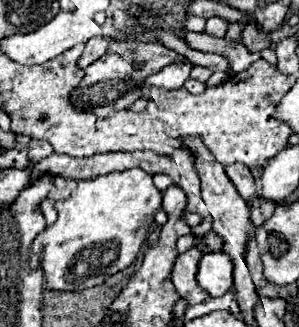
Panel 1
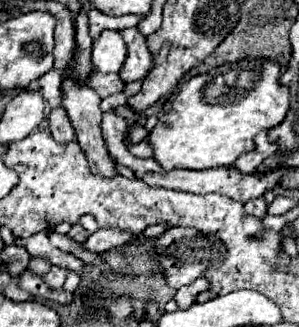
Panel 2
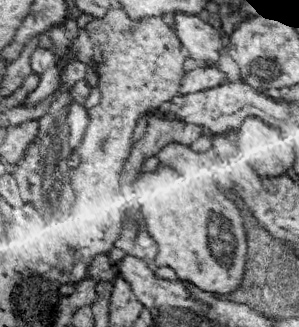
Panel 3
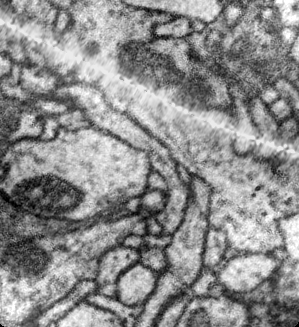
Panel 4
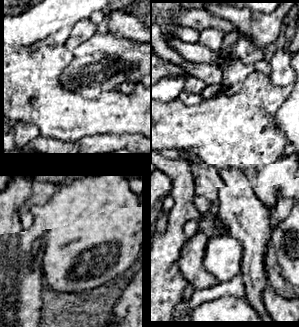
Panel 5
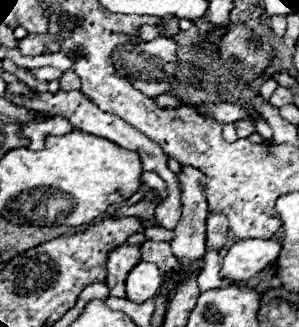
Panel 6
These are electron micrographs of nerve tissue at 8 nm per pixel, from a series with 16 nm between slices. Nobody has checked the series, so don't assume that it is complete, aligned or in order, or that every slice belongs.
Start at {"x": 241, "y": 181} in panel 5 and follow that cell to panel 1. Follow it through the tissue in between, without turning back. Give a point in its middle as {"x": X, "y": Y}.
{"x": 241, "y": 177}

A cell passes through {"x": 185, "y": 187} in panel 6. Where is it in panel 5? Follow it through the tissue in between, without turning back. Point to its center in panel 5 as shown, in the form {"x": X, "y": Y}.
{"x": 244, "y": 216}

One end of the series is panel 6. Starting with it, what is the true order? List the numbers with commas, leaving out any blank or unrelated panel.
6, 2, 4, 1, 5, 3

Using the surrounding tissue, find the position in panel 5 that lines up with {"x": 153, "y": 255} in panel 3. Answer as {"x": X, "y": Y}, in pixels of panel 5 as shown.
{"x": 39, "y": 202}

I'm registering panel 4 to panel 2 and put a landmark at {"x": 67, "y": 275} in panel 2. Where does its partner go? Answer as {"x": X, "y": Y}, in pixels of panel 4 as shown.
{"x": 270, "y": 105}

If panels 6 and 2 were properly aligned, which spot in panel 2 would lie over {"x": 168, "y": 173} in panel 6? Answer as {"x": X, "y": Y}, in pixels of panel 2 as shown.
{"x": 129, "y": 162}

